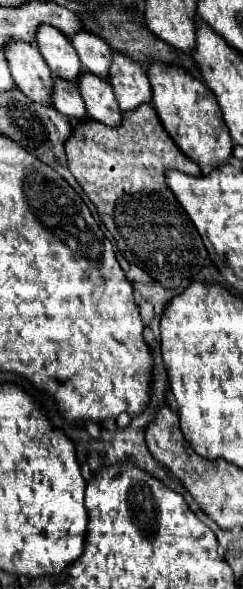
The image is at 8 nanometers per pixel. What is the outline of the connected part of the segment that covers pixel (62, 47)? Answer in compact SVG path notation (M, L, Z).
M41 25L37 31L37 45L55 77L77 81L83 73L77 51L71 41L51 25Z

